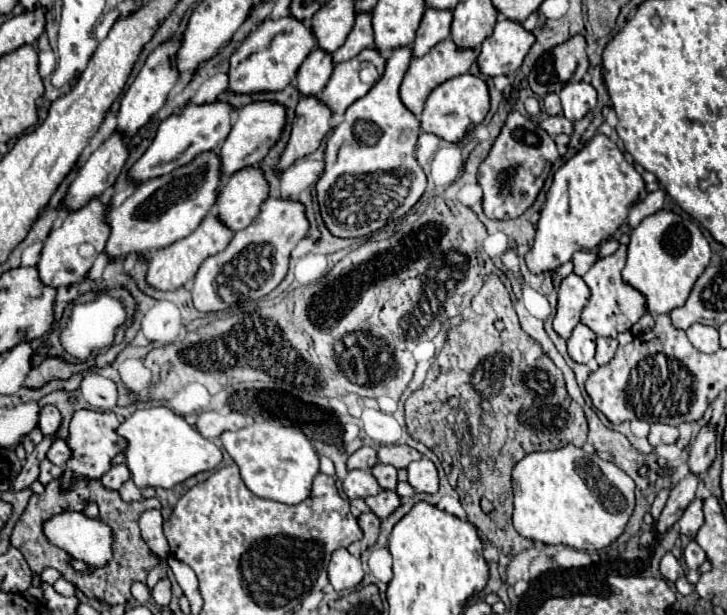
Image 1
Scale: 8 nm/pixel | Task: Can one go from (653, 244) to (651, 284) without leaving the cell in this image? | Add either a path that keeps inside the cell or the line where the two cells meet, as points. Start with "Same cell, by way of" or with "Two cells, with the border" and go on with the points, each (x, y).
Same cell, by way of (650, 264)

